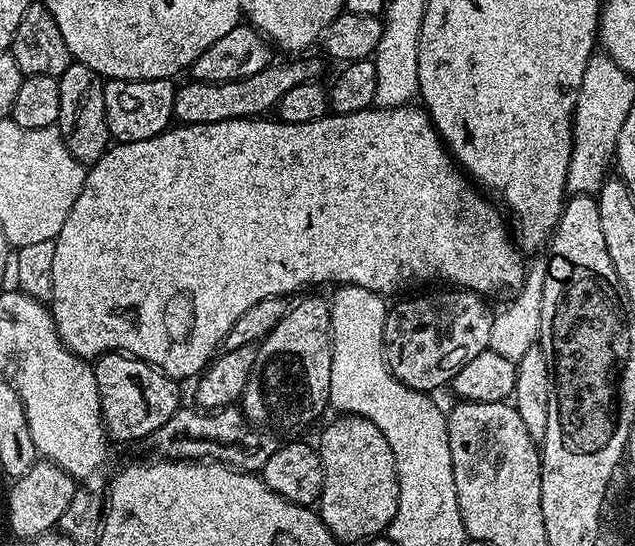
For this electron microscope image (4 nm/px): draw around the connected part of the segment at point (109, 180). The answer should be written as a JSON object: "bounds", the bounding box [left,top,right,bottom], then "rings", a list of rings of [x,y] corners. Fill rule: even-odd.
{"bounds":[49,104,525,382],"rings":[[[403,104],[400,108],[372,106],[353,114],[328,114],[312,124],[285,124],[278,118],[267,119],[271,118],[172,126],[153,138],[145,138],[145,142],[116,143],[108,147],[96,164],[86,169],[81,192],[54,239],[56,249],[49,303],[59,336],[74,356],[91,362],[106,352],[126,353],[152,364],[172,380],[184,382],[190,376],[198,377],[206,369],[225,334],[233,330],[233,322],[237,322],[249,306],[257,306],[262,300],[287,298],[290,292],[306,284],[352,284],[373,290],[384,298],[391,298],[402,288],[431,284],[434,280],[444,280],[447,283],[444,285],[459,290],[478,292],[484,298],[492,298],[498,292],[514,293],[523,287],[525,264],[519,261],[521,252],[513,243],[509,224],[503,221],[504,213],[499,213],[486,200],[488,197],[460,171],[422,107],[411,104]]]}

